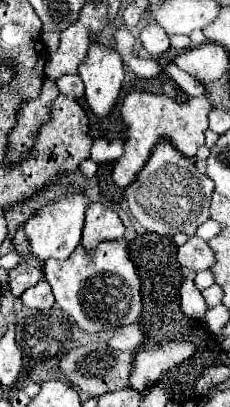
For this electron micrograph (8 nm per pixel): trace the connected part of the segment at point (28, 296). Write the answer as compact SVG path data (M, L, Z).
M41 280L39 284L27 288L27 290L21 294L21 300L23 300L25 306L37 308L37 310L49 310L49 308L55 304L53 292L51 292L47 280Z

